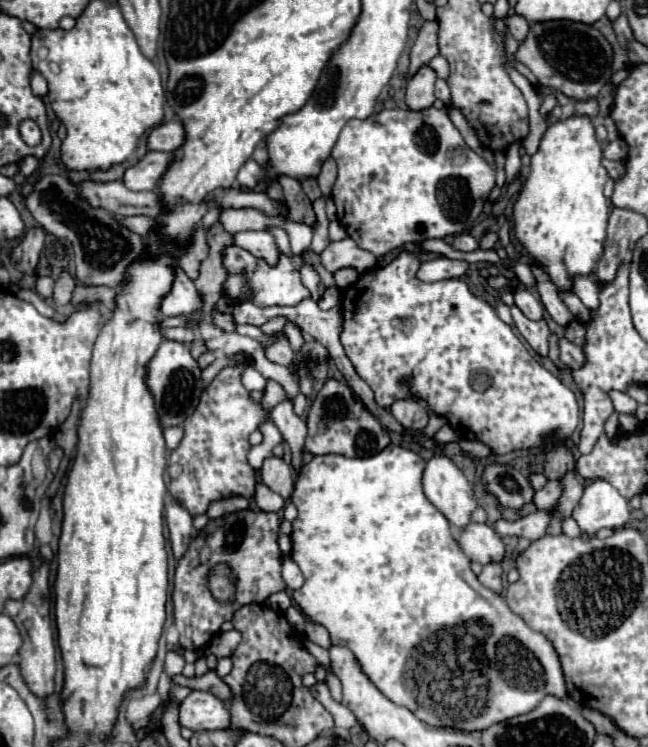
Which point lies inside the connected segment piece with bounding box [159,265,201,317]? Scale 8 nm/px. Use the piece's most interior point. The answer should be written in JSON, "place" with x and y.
{"place":[183,298]}

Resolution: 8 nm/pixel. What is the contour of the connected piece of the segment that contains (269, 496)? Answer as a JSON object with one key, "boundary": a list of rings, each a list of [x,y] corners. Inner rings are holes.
{"boundary":[[[257,483],[253,501],[261,511],[267,511],[267,513],[277,513],[277,511],[281,511],[285,507],[283,497],[277,495],[275,491],[271,491],[265,483]]]}

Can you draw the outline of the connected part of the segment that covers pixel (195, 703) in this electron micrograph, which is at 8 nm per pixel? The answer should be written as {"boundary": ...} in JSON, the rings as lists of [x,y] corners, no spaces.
{"boundary":[[[191,691],[179,707],[179,723],[193,731],[231,729],[229,707],[209,691]]]}

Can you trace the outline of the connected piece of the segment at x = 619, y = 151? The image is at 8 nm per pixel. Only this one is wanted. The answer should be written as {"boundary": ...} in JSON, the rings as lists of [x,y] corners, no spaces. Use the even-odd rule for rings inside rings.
{"boundary":[[[621,137],[611,141],[611,143],[607,143],[603,147],[603,157],[611,159],[611,161],[625,161],[625,157],[627,157],[627,143]]]}

